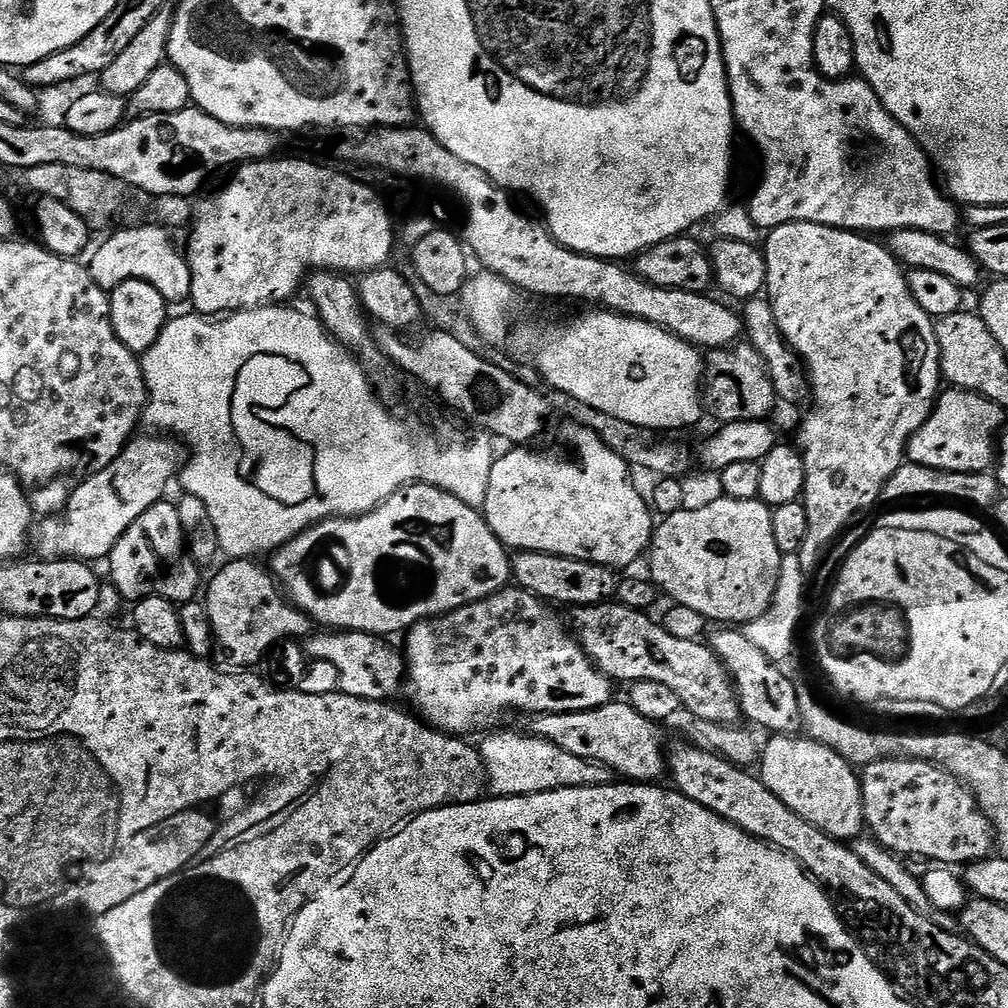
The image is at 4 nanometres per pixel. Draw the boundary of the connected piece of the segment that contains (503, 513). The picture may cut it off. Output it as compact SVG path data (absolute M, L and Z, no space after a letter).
M565 423L564 440L572 447L572 456L576 460L563 460L560 456L551 456L548 452L528 452L527 447L516 446L505 454L497 455L494 466L490 470L490 486L486 490L486 502L482 509L484 520L490 526L490 530L497 536L504 547L509 550L519 550L522 552L545 552L546 554L554 554L555 556L565 556L566 558L574 558L575 560L589 560L592 564L602 564L605 568L613 570L621 570L620 568L628 568L640 555L649 551L652 542L652 533L654 531L654 513L650 507L649 501L642 493L636 489L636 484L632 481L634 475L633 469L625 462L621 456L614 454L614 450L610 450L610 446L606 446L606 442L602 442L602 438L598 438L598 434L594 434L594 430L586 430L586 426L581 424Z

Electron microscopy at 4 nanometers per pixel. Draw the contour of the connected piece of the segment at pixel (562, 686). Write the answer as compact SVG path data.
M509 586L503 588L501 592L490 594L478 602L470 602L453 612L447 612L441 616L434 616L430 620L423 620L408 629L406 639L408 639L408 648L406 647L406 696L412 699L415 715L423 720L425 724L436 728L439 732L446 732L449 736L459 736L461 738L471 737L471 732L487 733L489 730L496 730L501 727L507 712L524 712L523 714L570 714L571 712L581 712L582 710L594 710L601 708L604 704L613 703L612 696L613 681L604 676L596 669L595 664L584 653L584 647L579 639L556 616L540 597L535 596L533 592L527 592L525 588L519 586Z

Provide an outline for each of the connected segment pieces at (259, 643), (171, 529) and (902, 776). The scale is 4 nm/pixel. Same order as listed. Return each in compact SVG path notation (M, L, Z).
M252 558L229 559L224 563L228 564L222 565L206 584L206 607L212 629L216 631L215 655L220 656L221 665L232 670L252 670L277 644L313 635L314 621L284 595L283 588L265 565L263 568Z
M172 502L150 506L142 518L134 521L126 534L118 538L106 564L112 567L113 586L128 602L135 602L144 596L161 596L179 606L187 600L197 599L196 591L202 588L201 569L188 554L182 522L178 522L178 510Z
M911 758L879 760L863 765L859 778L867 831L871 839L878 841L888 851L895 852L901 858L921 856L922 859L932 860L928 862L935 862L940 866L977 864L979 860L989 859L993 855L996 833L992 831L988 815L980 809L972 796L972 791L965 788L945 768L939 768L929 760Z

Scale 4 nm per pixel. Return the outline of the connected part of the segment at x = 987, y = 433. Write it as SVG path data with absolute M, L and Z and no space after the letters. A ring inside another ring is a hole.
M949 387L939 393L926 422L910 438L907 459L918 466L947 472L986 472L998 456L998 437L1004 424L1005 409L976 392Z

